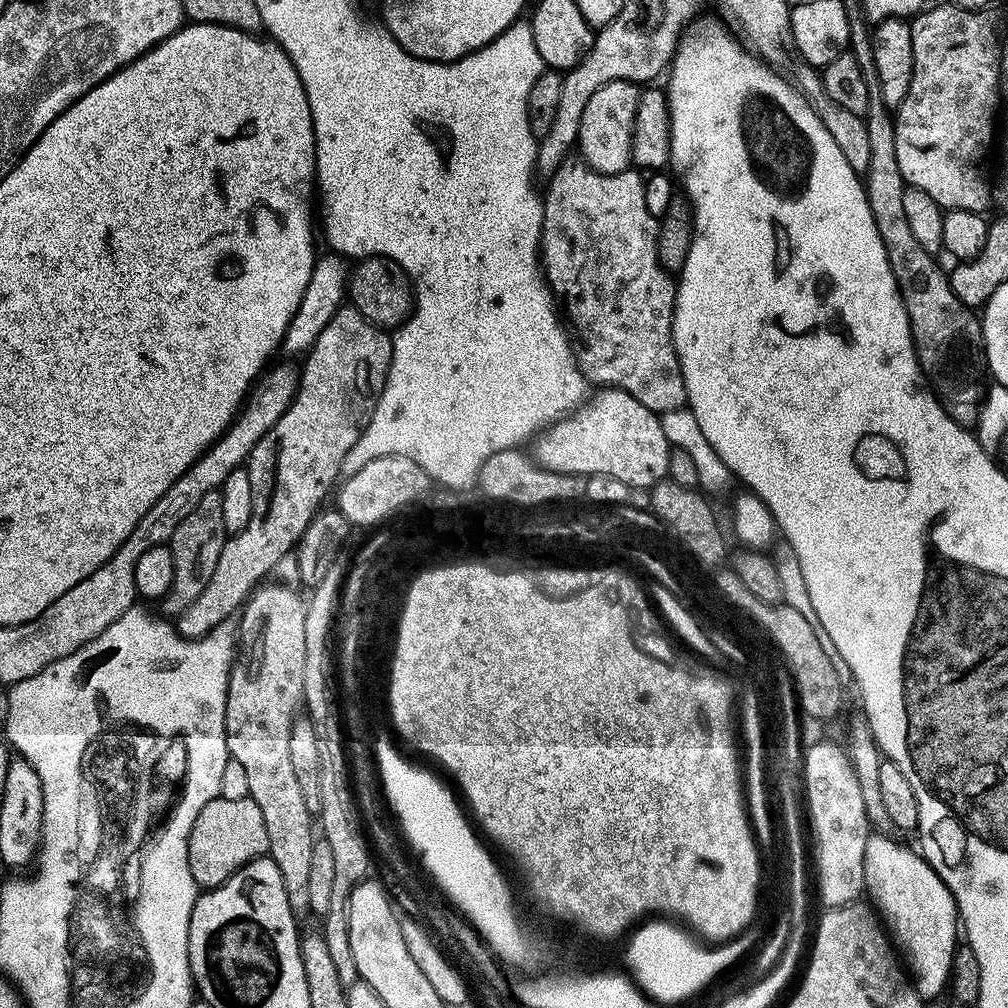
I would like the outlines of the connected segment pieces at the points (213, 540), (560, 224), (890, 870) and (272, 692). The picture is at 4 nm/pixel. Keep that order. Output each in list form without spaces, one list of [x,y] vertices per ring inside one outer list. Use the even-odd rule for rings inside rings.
[[[219,491],[205,494],[198,506],[178,522],[172,532],[170,547],[174,558],[174,582],[170,590],[162,598],[162,605],[172,618],[179,617],[206,590],[210,582],[210,574],[214,574],[214,565],[218,562],[218,554],[222,554],[222,546],[226,539],[222,522],[222,506]]]
[[[583,162],[561,164],[547,181],[548,193],[545,191],[542,196],[544,229],[539,257],[542,275],[574,337],[576,362],[584,379],[592,386],[621,388],[651,412],[665,414],[683,409],[688,391],[672,341],[677,281],[660,264],[660,226],[657,213],[646,210],[644,182],[645,177],[636,170],[602,174]]]
[[[888,834],[869,835],[864,886],[867,895],[872,895],[876,903],[875,911],[882,917],[920,999],[931,1002],[935,996],[941,997],[945,993],[952,974],[952,956],[958,947],[956,900],[919,851],[911,852],[906,845],[892,838]]]
[[[264,582],[244,601],[239,613],[238,651],[232,662],[232,673],[228,679],[226,694],[226,746],[228,755],[237,759],[246,770],[249,797],[258,802],[262,818],[266,821],[268,856],[278,866],[282,882],[286,886],[292,913],[298,918],[309,915],[310,854],[314,843],[313,813],[306,810],[306,798],[298,786],[294,766],[290,763],[290,730],[301,715],[304,704],[304,671],[306,670],[306,610],[305,597],[299,596],[284,584]]]

